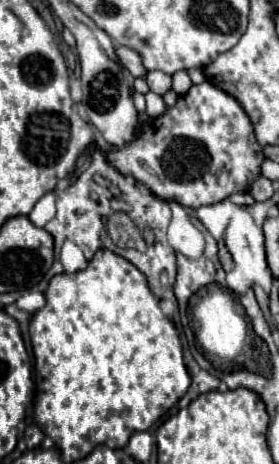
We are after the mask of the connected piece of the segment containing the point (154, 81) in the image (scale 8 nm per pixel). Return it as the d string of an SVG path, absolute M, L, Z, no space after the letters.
M149 72L147 74L147 84L149 84L151 92L163 96L165 92L171 90L171 76L163 74L163 72Z

